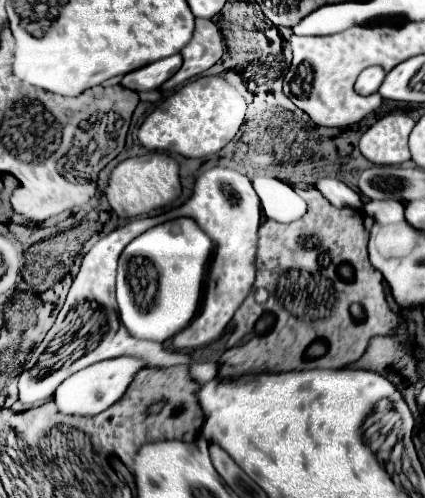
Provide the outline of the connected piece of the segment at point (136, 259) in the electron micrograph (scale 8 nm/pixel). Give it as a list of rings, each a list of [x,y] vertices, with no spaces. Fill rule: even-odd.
[[[178,217],[138,235],[120,255],[116,299],[122,325],[138,339],[164,343],[194,317],[204,269],[212,253],[210,237],[190,217]]]

